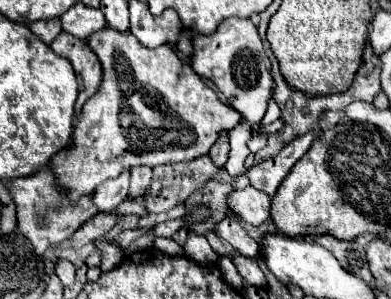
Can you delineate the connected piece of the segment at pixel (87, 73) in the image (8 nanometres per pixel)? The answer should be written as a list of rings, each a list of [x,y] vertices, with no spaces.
[[[61,31],[59,37],[51,43],[51,49],[57,55],[65,55],[75,67],[77,81],[79,81],[79,97],[77,97],[77,105],[75,105],[75,117],[79,117],[85,101],[91,99],[101,87],[101,61],[93,53],[93,49],[87,45],[87,41],[77,39],[65,31]]]

